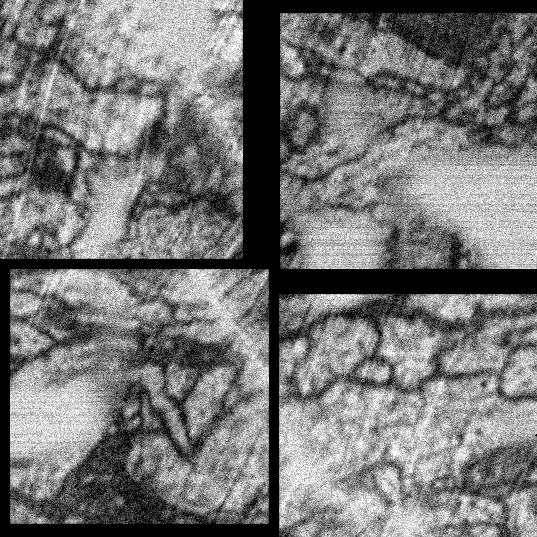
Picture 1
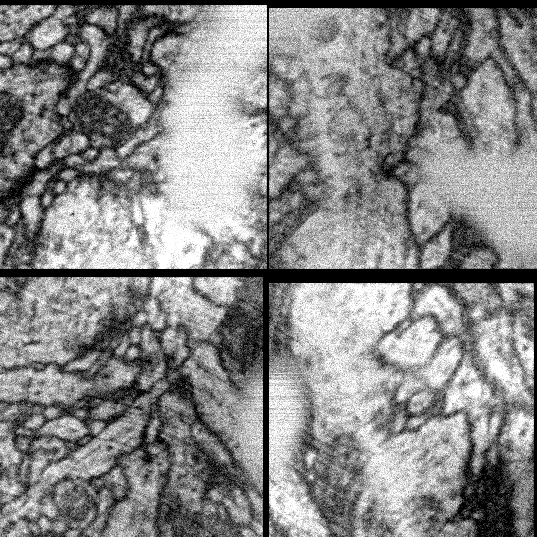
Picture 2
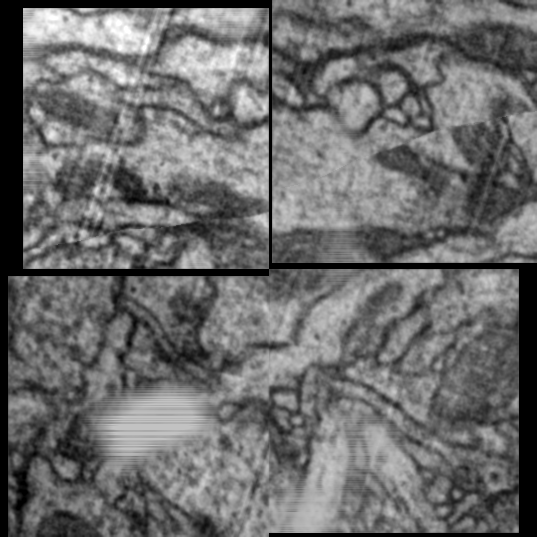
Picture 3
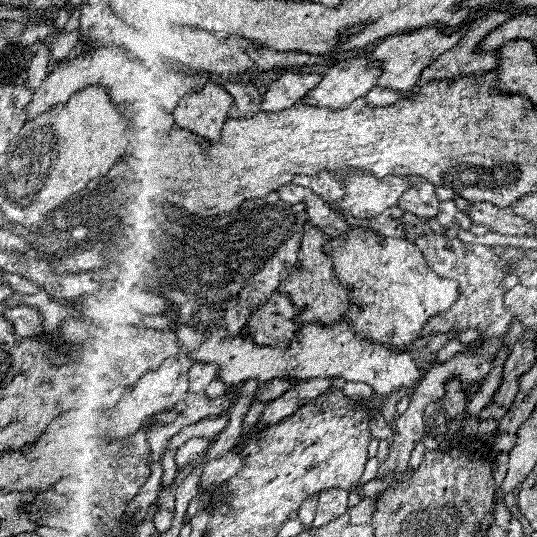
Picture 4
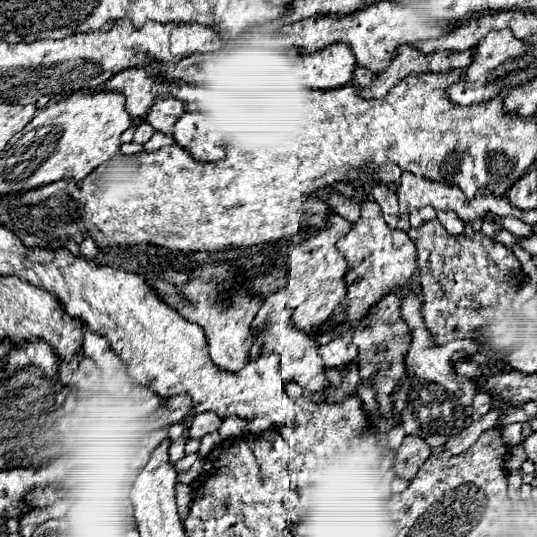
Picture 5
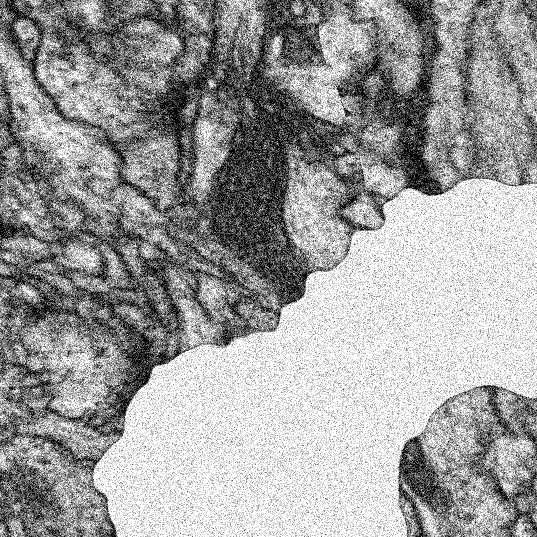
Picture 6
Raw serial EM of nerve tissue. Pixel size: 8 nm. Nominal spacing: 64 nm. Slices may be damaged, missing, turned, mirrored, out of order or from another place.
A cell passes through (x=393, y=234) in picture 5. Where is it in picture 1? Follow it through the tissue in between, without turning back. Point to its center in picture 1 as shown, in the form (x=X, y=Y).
(x=104, y=37)

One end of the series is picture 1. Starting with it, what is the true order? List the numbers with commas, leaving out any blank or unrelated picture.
1, 6, 4, 2, 5, 3

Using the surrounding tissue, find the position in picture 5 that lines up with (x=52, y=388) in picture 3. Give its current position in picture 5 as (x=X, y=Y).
(x=482, y=366)

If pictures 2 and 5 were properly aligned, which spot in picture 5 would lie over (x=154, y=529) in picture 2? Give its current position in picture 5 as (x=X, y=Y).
(x=17, y=473)

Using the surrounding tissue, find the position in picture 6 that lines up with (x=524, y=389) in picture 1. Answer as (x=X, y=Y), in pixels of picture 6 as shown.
(x=501, y=462)

